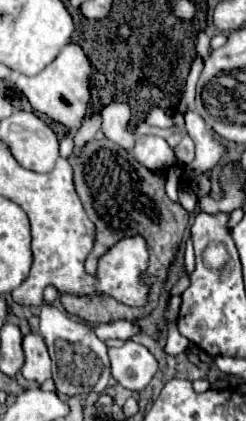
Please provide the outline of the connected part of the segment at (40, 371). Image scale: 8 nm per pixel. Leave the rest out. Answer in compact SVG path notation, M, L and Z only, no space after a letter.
M26 334L22 340L22 348L24 348L24 356L26 362L22 366L22 376L30 382L38 382L42 384L44 380L50 378L50 356L48 356L48 348L44 344L44 338L40 334Z

